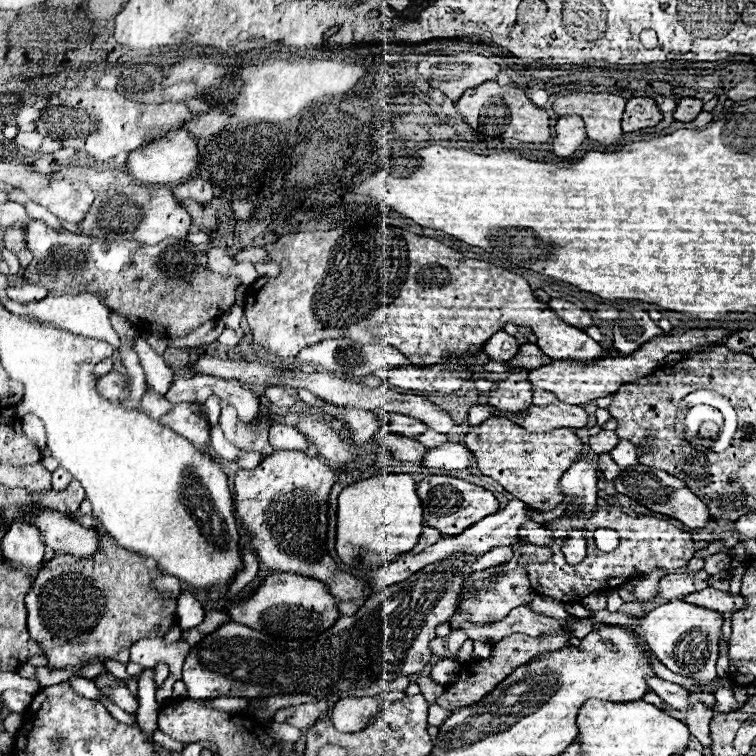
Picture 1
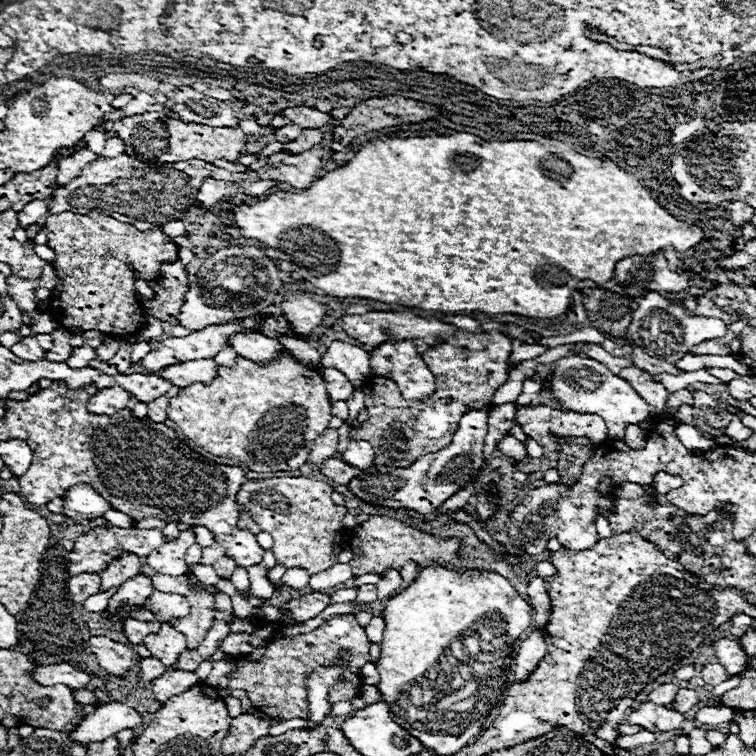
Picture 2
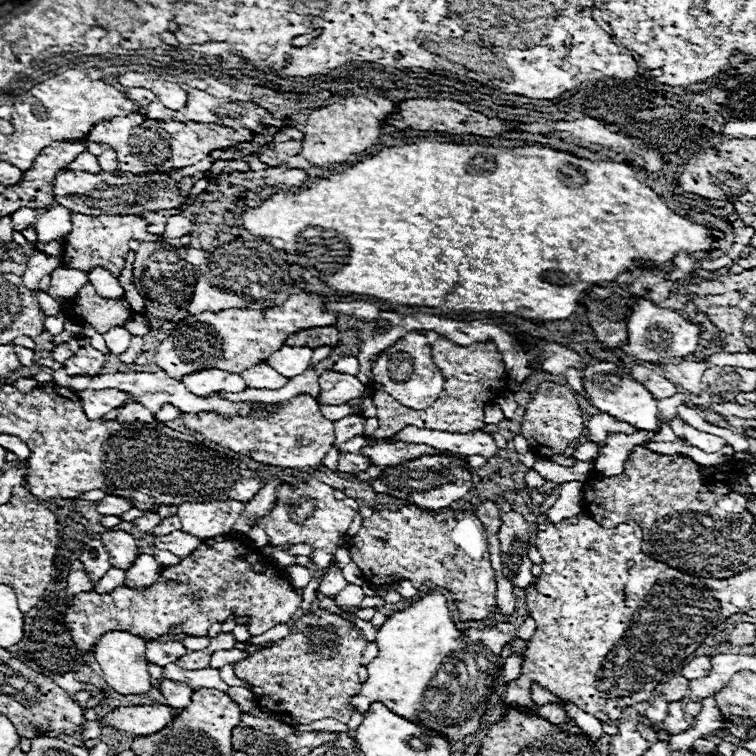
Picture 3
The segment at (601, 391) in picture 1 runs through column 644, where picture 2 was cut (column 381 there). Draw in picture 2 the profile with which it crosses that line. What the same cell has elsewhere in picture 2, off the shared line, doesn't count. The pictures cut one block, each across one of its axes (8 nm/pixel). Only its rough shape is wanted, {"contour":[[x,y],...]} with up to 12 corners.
{"contour":[[412,340],[382,342],[370,368],[406,400],[434,392],[434,376]]}

